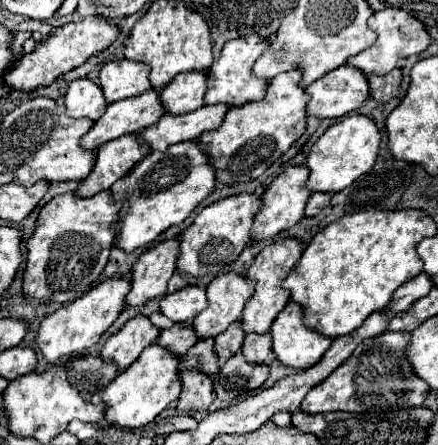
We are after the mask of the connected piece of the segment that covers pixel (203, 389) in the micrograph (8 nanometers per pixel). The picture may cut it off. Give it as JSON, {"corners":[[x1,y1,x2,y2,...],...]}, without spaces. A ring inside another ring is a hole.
{"corners":[[192,369,180,373,182,393,174,403,176,409,190,413,190,411,206,411,212,403,212,381,208,375]]}

